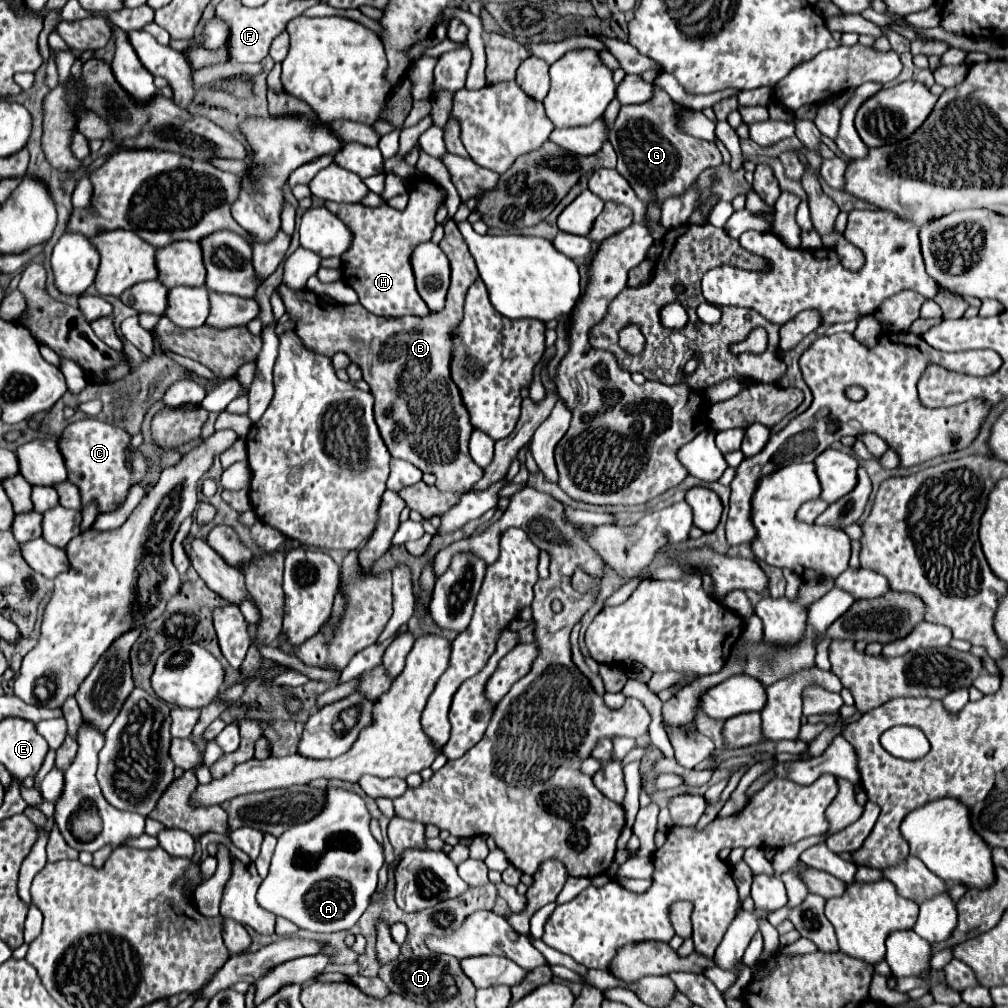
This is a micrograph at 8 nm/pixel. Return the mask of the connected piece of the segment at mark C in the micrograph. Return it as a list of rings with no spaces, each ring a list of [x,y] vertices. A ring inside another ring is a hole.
[[[96,418],[78,420],[78,422],[72,422],[64,428],[58,446],[60,446],[64,460],[66,460],[68,480],[80,488],[84,506],[90,500],[98,500],[100,512],[116,510],[118,504],[124,502],[128,488],[134,482],[140,482],[142,476],[150,470],[152,462],[136,452],[132,452],[132,472],[126,468],[124,450],[128,446],[128,442],[130,442],[130,436],[122,428],[116,428],[114,424],[100,422]]]

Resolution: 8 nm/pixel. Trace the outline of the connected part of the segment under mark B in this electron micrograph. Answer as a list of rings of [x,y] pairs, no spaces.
[[[456,222],[444,224],[444,238],[440,242],[440,248],[450,260],[452,268],[452,282],[446,294],[446,306],[440,312],[430,312],[428,316],[404,316],[404,318],[382,318],[370,314],[360,304],[328,304],[320,298],[316,298],[310,290],[298,290],[292,292],[284,284],[280,286],[282,300],[286,304],[286,310],[296,320],[296,332],[302,338],[302,342],[322,354],[334,356],[336,352],[346,352],[352,362],[356,362],[362,372],[364,380],[370,384],[370,392],[376,400],[374,404],[374,418],[380,428],[380,434],[384,442],[388,444],[388,450],[394,458],[408,460],[416,464],[422,472],[432,472],[436,476],[436,488],[442,492],[456,492],[464,494],[484,476],[484,468],[480,468],[472,456],[470,456],[470,436],[474,432],[468,410],[464,408],[460,390],[456,384],[452,384],[450,374],[450,362],[452,362],[452,330],[460,326],[462,320],[462,306],[464,306],[464,294],[468,286],[478,278],[476,264],[472,260],[472,254],[468,252],[468,246],[456,226]]]

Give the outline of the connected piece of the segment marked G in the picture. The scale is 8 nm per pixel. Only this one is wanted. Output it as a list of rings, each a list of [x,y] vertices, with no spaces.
[[[654,86],[652,100],[622,106],[614,126],[608,130],[608,140],[618,154],[616,170],[628,180],[644,204],[656,204],[662,208],[664,200],[682,196],[704,168],[716,168],[722,164],[722,154],[714,142],[692,138],[676,126],[678,114],[680,106],[672,102],[660,86]]]

